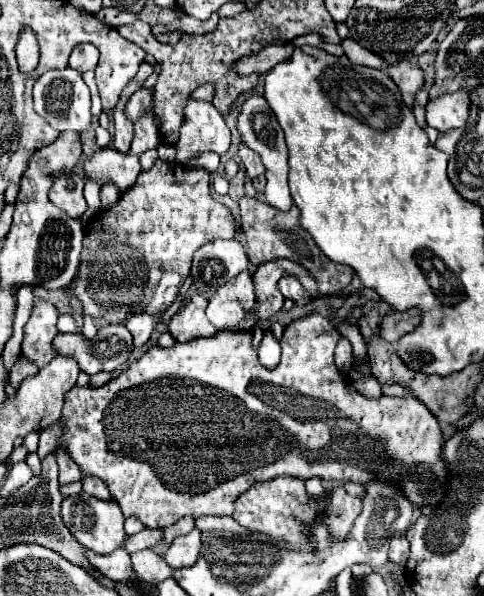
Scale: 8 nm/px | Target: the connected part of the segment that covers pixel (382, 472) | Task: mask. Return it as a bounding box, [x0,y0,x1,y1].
[58,312,446,528]

